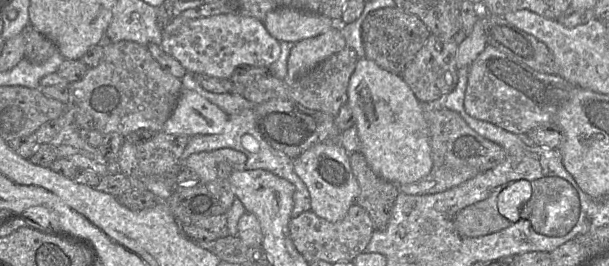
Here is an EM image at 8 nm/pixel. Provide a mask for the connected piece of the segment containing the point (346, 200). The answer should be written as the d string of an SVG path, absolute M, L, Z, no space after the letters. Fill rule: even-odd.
M319 143L294 159L294 171L310 194L310 210L330 222L343 219L359 195L359 184L352 173L348 156L339 143Z

